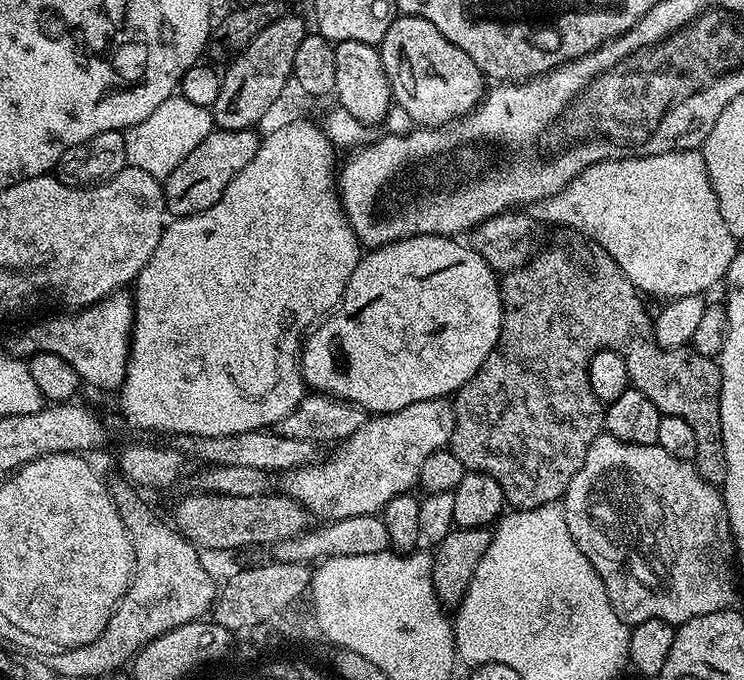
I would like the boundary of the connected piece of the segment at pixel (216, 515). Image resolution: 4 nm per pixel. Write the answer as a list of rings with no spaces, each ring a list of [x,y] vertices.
[[[193,491],[193,496],[184,496],[176,504],[171,519],[177,532],[197,549],[209,548],[212,552],[228,552],[231,548],[248,548],[251,544],[277,545],[291,536],[299,536],[310,524],[310,514],[302,505],[290,496],[283,494],[265,494],[254,498],[238,498],[237,496],[218,496],[215,492]]]

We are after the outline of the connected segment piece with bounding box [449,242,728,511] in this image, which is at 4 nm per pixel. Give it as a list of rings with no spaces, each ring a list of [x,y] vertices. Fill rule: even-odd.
[[[591,242],[580,243],[584,244],[560,244],[557,248],[548,249],[545,247],[543,250],[537,251],[525,267],[507,273],[503,277],[500,297],[504,303],[504,317],[502,318],[500,337],[494,346],[494,350],[490,350],[490,358],[486,358],[486,362],[482,362],[478,374],[474,374],[474,378],[470,378],[470,382],[466,382],[466,386],[462,386],[454,394],[456,424],[449,440],[451,452],[462,462],[467,471],[484,472],[494,478],[502,487],[505,503],[515,511],[536,509],[538,506],[557,503],[563,497],[574,474],[584,465],[590,446],[603,433],[605,405],[601,403],[590,387],[588,363],[590,358],[594,358],[594,354],[598,354],[603,348],[609,348],[613,352],[619,353],[626,362],[631,387],[637,388],[642,394],[646,394],[646,398],[650,398],[650,402],[654,402],[654,406],[660,413],[686,418],[686,422],[690,422],[690,426],[694,430],[694,438],[698,438],[698,450],[694,461],[698,474],[706,482],[717,486],[723,485],[728,476],[728,467],[726,466],[724,443],[722,443],[719,363],[713,357],[698,354],[688,346],[682,348],[660,347],[656,343],[654,335],[653,317],[650,312],[648,316],[643,302],[640,301],[642,299],[641,293],[632,285],[630,278],[626,278],[626,274],[622,274],[618,262],[614,262],[614,258],[610,258],[610,254],[606,254],[606,250],[602,250],[602,246]]]

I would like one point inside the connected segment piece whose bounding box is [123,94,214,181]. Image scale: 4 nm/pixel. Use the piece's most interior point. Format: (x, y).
(157, 144)

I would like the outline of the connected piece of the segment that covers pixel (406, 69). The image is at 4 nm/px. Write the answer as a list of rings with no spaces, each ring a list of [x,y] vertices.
[[[397,15],[378,51],[392,87],[392,99],[410,114],[413,125],[437,128],[439,124],[449,124],[472,111],[484,97],[486,77],[474,58],[470,58],[466,50],[458,50],[458,46],[454,46],[434,22],[426,22],[426,18]]]

